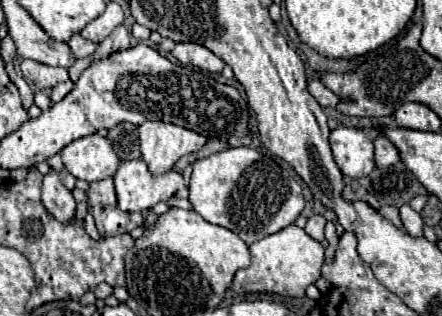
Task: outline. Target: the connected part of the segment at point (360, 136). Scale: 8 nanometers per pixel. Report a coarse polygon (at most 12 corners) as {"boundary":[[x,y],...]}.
{"boundary":[[360,128],[330,132],[334,160],[344,176],[374,170],[372,138]]}

